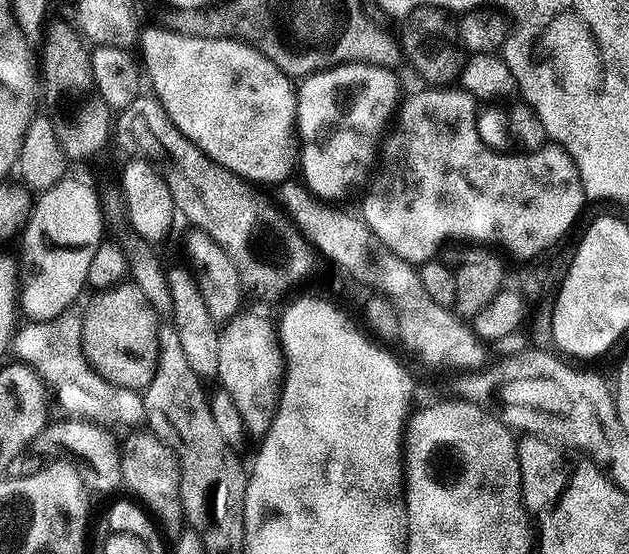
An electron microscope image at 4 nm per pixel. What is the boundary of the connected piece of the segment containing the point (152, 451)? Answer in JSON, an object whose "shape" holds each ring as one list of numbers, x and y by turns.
{"shape":[[149,431,133,433,123,441,121,479,124,488,134,493,130,494,156,518,166,534,186,532,187,524,180,499,181,465,164,441]]}

